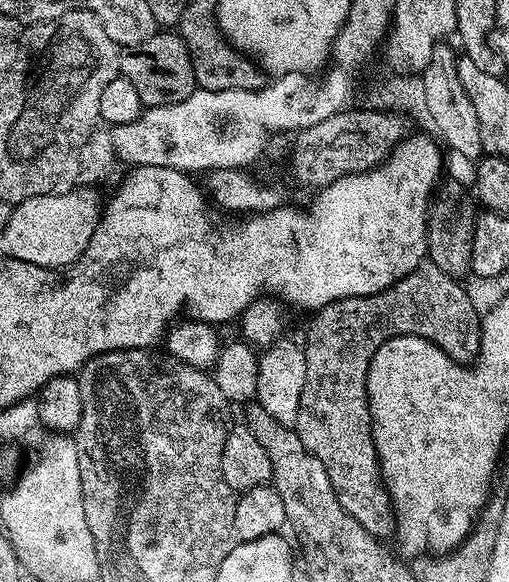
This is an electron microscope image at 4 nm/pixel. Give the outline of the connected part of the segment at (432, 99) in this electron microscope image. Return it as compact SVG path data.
M438 45L435 48L433 60L419 75L423 89L427 89L428 122L437 126L436 134L448 150L450 147L455 154L477 161L483 155L483 137L479 137L479 117L475 117L475 105L471 105L471 97L467 97L463 90L463 81L459 81L458 56L453 55L452 49L445 46L449 45Z

